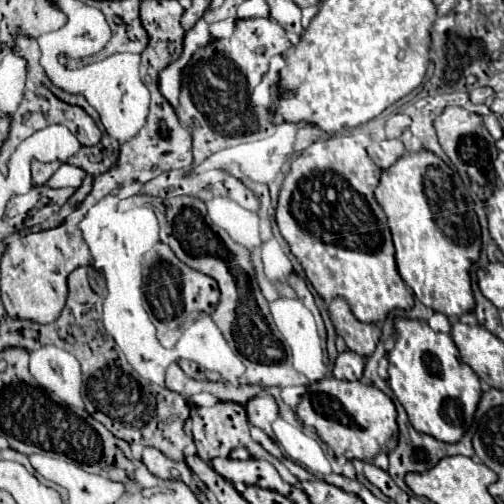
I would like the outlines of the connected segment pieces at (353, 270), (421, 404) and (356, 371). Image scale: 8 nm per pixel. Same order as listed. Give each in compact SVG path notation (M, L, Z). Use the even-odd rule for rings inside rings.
M335 134L305 148L285 176L275 218L281 236L325 302L341 296L357 320L383 324L389 312L411 310L415 300L397 272L387 216L373 196L381 168L367 156L365 144L365 134Z
M395 320L397 342L389 352L389 386L403 404L417 432L429 434L441 442L459 442L473 424L481 400L479 376L463 364L459 350L449 334L435 332L421 320Z
M347 350L347 352L343 352L343 354L337 356L333 374L339 380L353 382L353 380L359 380L363 376L363 368L365 368L365 360L359 354Z

